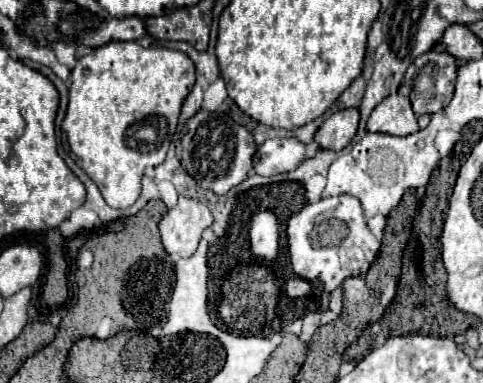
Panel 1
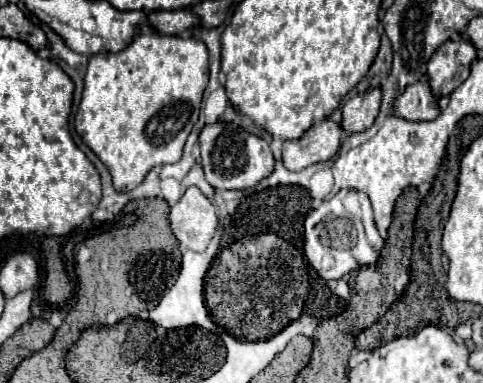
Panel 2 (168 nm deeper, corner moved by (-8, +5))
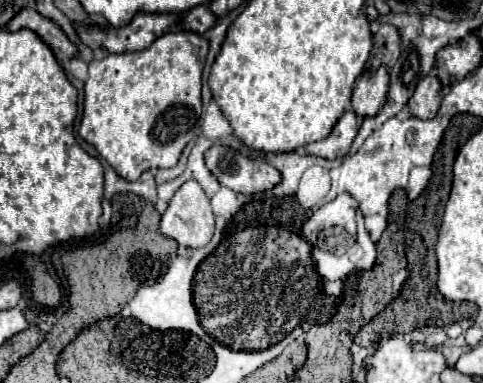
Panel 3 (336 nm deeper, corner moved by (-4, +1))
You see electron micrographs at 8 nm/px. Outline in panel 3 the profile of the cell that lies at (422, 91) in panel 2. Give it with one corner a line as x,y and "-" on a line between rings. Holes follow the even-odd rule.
428,75
424,77
414,95
408,99
408,109
410,109
410,115
416,117
416,119
432,119
436,117
438,109
440,109
440,103
442,103
442,85
438,81
436,75

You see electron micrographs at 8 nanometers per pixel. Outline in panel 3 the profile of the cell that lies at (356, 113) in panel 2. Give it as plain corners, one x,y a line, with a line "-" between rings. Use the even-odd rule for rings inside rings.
386,67
366,71
352,91
352,111
358,117
374,117
384,105
388,93
388,71

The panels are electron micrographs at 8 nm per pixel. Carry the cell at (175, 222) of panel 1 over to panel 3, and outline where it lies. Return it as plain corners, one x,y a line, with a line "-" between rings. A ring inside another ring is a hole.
186,181
172,197
162,215
162,233
190,249
200,249
212,239
214,213
196,181

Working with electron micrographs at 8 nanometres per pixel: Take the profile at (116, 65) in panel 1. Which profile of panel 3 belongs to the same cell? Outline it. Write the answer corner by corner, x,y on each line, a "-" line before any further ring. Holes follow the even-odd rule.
178,31
164,33
144,51
106,55
100,61
94,59
88,65
88,79
84,83
84,115
78,131
80,137
94,145
96,151
126,181
136,181
146,169
174,167
182,149
196,135
194,127
202,113
200,87
206,53
208,41
204,37
190,31

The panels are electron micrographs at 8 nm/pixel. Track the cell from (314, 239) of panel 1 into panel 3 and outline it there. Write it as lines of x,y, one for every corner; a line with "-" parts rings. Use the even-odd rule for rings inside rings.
340,193
334,201
322,205
314,215
304,223
302,235
312,243
312,259
318,273
326,281
344,279
354,271
368,271
376,261
376,245
370,239
370,233
364,227
364,215
358,217
356,199
350,193

